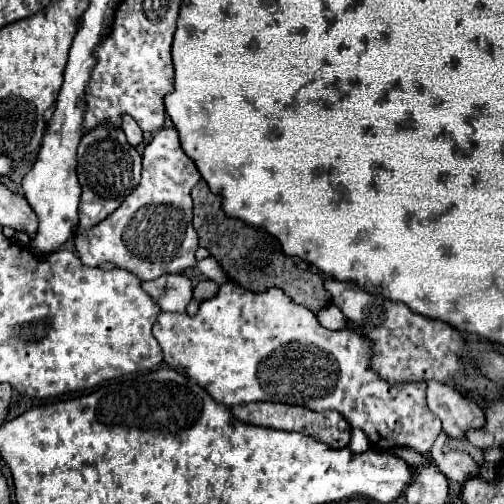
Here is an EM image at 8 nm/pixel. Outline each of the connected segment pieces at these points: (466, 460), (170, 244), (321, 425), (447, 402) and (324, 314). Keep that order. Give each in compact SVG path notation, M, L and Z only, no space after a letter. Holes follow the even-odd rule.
M438 439L430 451L432 459L436 461L438 469L452 481L468 481L470 477L476 477L478 475L478 465L472 461L470 455L462 453L462 451L450 451L450 453L444 453L442 451L442 443L444 439ZM440 443L440 445L438 445Z
M166 127L160 129L156 133L156 137L144 147L142 163L144 163L142 179L140 179L138 187L130 193L130 197L126 197L112 215L108 215L102 223L98 223L98 227L94 227L92 231L86 231L86 235L76 237L76 253L82 259L82 263L90 265L90 267L98 267L98 265L110 261L116 267L126 269L132 275L136 275L140 281L156 279L166 273L182 273L186 269L198 269L206 279L210 279L218 285L226 283L228 279L226 279L226 275L222 275L222 267L218 267L218 261L214 257L206 257L202 261L198 261L194 257L194 251L198 249L198 235L192 225L190 191L196 187L196 183L202 177L200 177L194 161L182 151L176 129L166 129Z
M250 403L250 405L234 405L232 415L242 421L242 423L250 423L250 425L262 425L262 427L270 427L270 429L282 429L282 431L298 431L302 435L314 437L316 441L326 443L328 447L334 449L342 449L348 445L350 441L350 425L346 423L346 419L342 419L342 415L338 415L336 411L322 411L322 413L314 413L310 409L304 407L294 407L294 405L284 405L284 403Z
M428 383L428 407L442 421L442 429L450 439L464 439L468 431L486 423L484 411L470 399L464 399L454 387L444 383Z
M336 305L324 307L316 317L318 317L320 325L324 325L326 329L342 329L342 327L346 327L346 319L344 319L342 311Z

